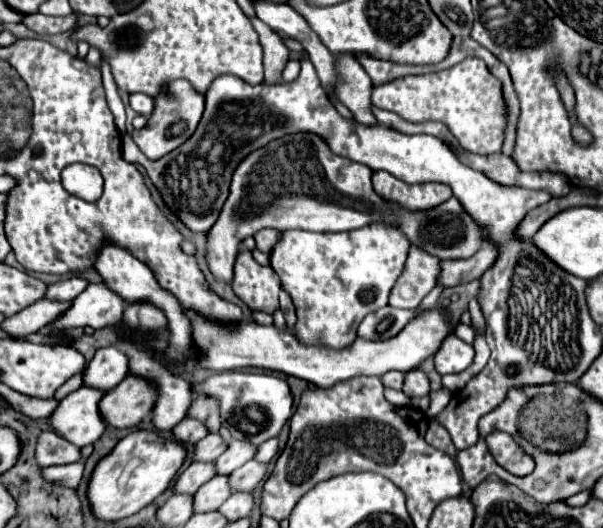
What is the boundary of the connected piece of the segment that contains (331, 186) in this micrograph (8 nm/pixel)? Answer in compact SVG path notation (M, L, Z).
M315 133L281 137L245 157L232 177L223 209L225 217L219 217L207 231L205 261L213 277L225 283L233 279L233 265L241 241L265 227L281 231L351 231L371 223L383 223L397 227L411 245L435 257L457 255L459 259L471 257L483 245L481 229L473 225L473 219L461 209L455 197L427 211L407 211L397 201L383 199L373 191L369 167L337 157L325 139Z

